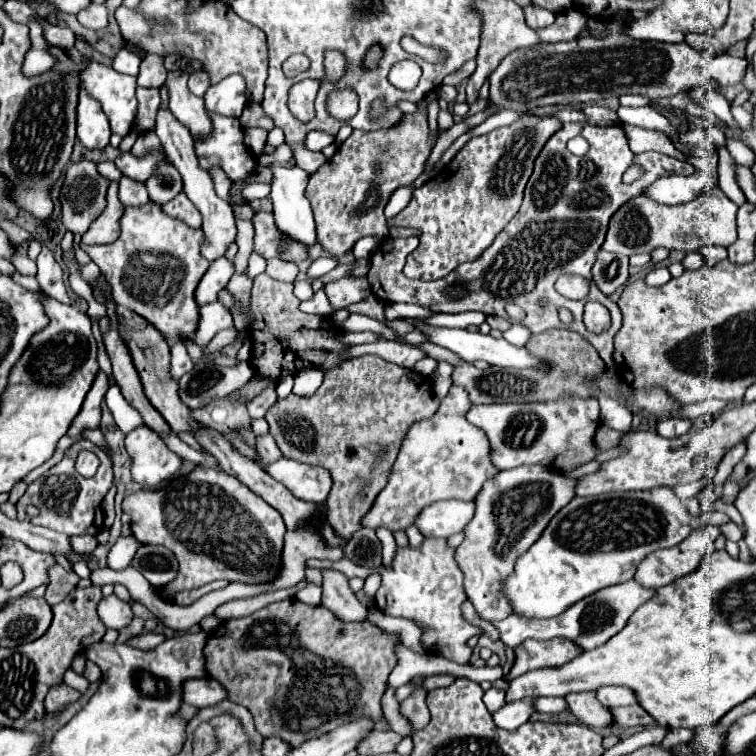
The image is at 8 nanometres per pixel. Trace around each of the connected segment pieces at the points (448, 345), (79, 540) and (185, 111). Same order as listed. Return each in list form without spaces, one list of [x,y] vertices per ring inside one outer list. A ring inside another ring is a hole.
[[[416,319],[412,323],[414,329],[418,329],[420,333],[424,333],[428,337],[430,343],[434,345],[440,345],[444,349],[450,349],[452,353],[456,353],[460,359],[468,361],[468,363],[474,363],[476,359],[482,359],[482,361],[488,361],[490,365],[498,365],[498,367],[518,367],[518,369],[524,369],[524,367],[544,367],[544,363],[536,357],[532,357],[524,347],[514,347],[510,345],[506,339],[494,339],[492,335],[482,335],[480,331],[476,333],[470,333],[466,329],[450,329],[450,327],[434,327],[434,325],[428,325],[420,319]]]
[[[84,535],[84,537],[72,537],[70,541],[72,541],[72,545],[74,545],[76,549],[82,549],[84,553],[92,553],[92,551],[96,549],[96,545],[98,545],[98,541],[96,541],[96,537],[94,537],[94,535]]]
[[[168,71],[166,87],[170,91],[170,111],[176,115],[184,127],[188,127],[194,139],[212,135],[212,119],[204,107],[202,97],[196,97],[186,87],[188,73],[184,71]]]

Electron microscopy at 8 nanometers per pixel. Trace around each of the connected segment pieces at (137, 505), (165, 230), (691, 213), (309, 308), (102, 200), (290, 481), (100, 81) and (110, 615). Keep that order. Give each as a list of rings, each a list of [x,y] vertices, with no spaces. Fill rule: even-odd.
[[[198,465],[190,475],[176,477],[168,485],[156,491],[140,489],[132,495],[128,495],[122,503],[124,513],[132,517],[132,535],[140,543],[152,543],[152,545],[164,545],[174,551],[180,563],[180,571],[172,583],[162,589],[162,597],[166,593],[184,591],[184,589],[196,589],[216,579],[228,579],[228,581],[244,581],[244,583],[264,583],[276,577],[276,571],[280,567],[280,551],[284,541],[284,521],[280,519],[280,513],[264,503],[260,495],[248,491],[240,479],[228,475],[226,471],[218,469],[206,469]]]
[[[152,201],[126,209],[120,229],[120,237],[110,245],[84,245],[84,251],[106,277],[112,299],[150,321],[168,343],[178,341],[182,335],[192,337],[198,325],[194,289],[210,265],[200,255],[204,243],[202,229],[192,229],[180,219],[166,217],[160,205]]]
[[[718,185],[708,187],[698,199],[690,203],[682,203],[676,207],[668,207],[664,203],[652,203],[648,195],[638,195],[620,207],[608,225],[606,241],[602,245],[604,251],[634,255],[634,253],[652,253],[656,247],[666,249],[682,249],[696,251],[704,245],[724,245],[736,241],[736,211],[738,205],[730,201]]]
[[[314,293],[312,299],[306,299],[299,305],[299,309],[305,313],[311,313],[314,315],[328,315],[332,313],[332,305],[328,303],[328,297],[324,293]]]
[[[92,161],[70,165],[60,193],[62,223],[68,231],[72,231],[74,235],[84,235],[90,223],[100,217],[106,207],[108,183],[110,181],[98,175]]]
[[[286,457],[266,467],[266,471],[302,501],[324,503],[332,489],[332,477],[328,469],[304,465]]]
[[[90,61],[82,71],[86,91],[102,103],[102,111],[110,119],[112,133],[126,137],[136,115],[136,77],[116,73],[112,67]]]
[[[116,595],[104,597],[104,599],[100,601],[98,615],[100,615],[102,623],[104,623],[108,629],[116,629],[116,631],[128,627],[130,621],[134,619],[134,613],[132,613],[130,603],[120,601]]]

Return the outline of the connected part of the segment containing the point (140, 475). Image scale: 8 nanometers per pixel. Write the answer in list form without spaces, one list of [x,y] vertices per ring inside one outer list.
[[[146,425],[136,427],[134,431],[130,431],[126,435],[126,451],[132,457],[132,477],[142,487],[156,489],[162,481],[166,481],[174,475],[180,475],[180,457],[176,453],[172,453],[170,449],[166,449],[166,443],[162,441],[162,437]]]

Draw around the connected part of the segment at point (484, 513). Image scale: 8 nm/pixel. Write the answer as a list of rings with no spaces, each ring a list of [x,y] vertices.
[[[522,465],[522,467],[514,467],[514,469],[508,469],[508,471],[496,473],[478,491],[478,495],[474,499],[474,503],[476,503],[474,517],[464,527],[464,541],[456,549],[456,563],[458,563],[458,567],[460,567],[462,575],[464,575],[466,595],[472,601],[476,613],[482,619],[494,623],[494,621],[504,619],[504,617],[508,617],[512,613],[512,607],[508,605],[508,601],[500,593],[500,579],[504,579],[506,575],[510,575],[510,571],[514,567],[514,561],[536,543],[536,539],[542,535],[542,531],[550,523],[550,519],[566,503],[570,503],[570,499],[574,497],[574,485],[576,485],[574,479],[566,479],[562,473],[552,471],[548,467]]]

